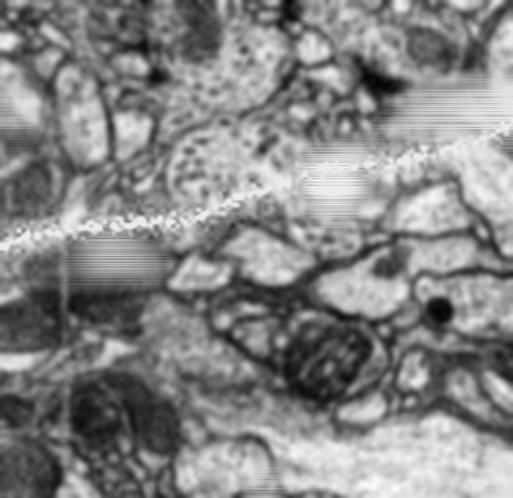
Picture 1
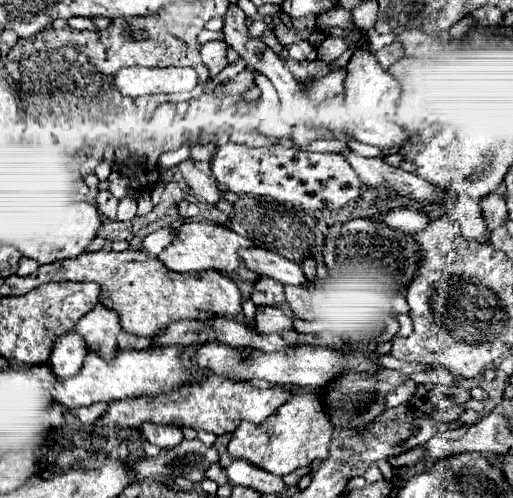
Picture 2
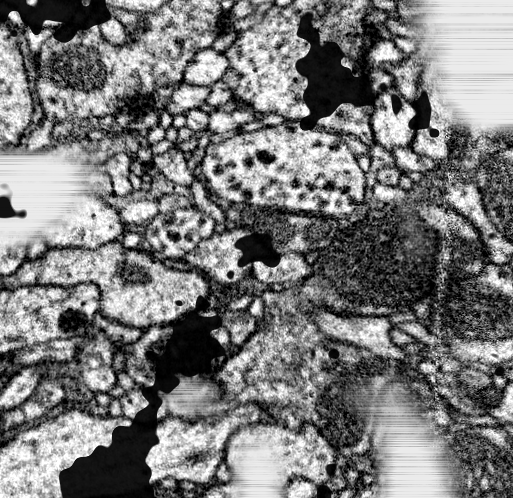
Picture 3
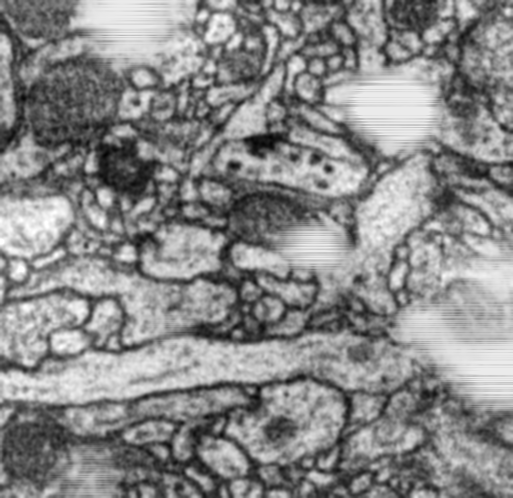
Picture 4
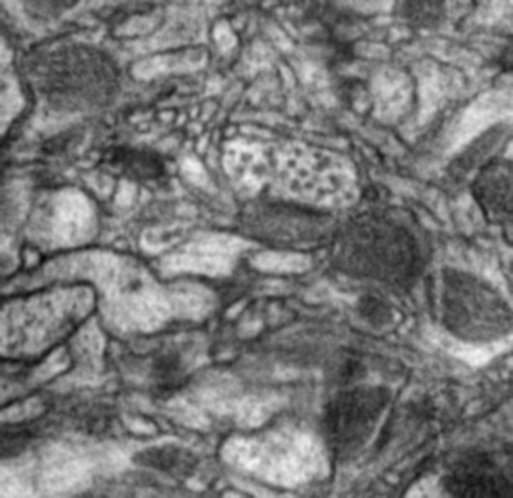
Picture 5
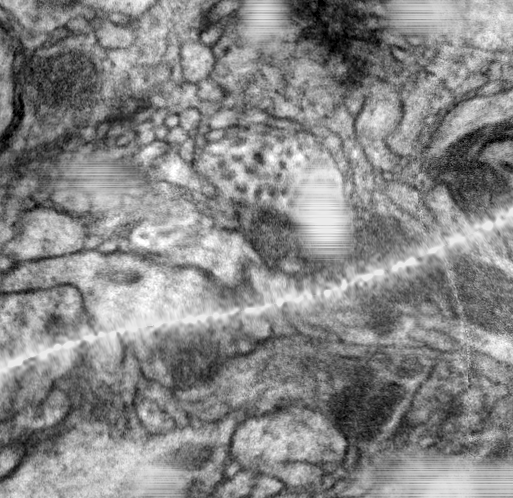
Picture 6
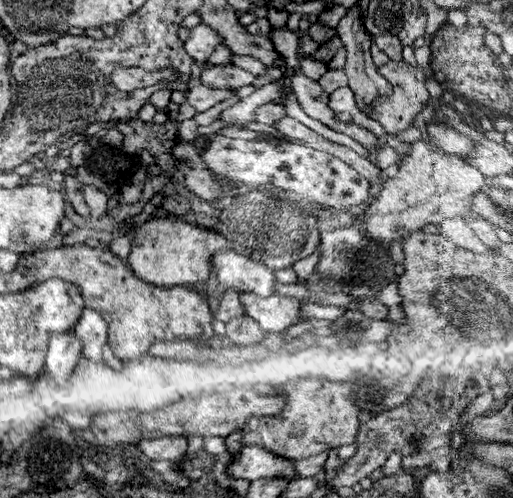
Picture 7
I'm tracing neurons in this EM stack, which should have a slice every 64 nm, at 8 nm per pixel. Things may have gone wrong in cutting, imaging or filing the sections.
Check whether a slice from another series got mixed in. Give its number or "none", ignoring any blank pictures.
none

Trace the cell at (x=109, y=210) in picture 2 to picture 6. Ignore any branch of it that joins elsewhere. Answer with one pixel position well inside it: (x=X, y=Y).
(x=75, y=200)

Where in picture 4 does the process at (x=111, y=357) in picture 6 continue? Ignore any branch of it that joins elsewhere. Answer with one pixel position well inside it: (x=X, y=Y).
(x=107, y=320)

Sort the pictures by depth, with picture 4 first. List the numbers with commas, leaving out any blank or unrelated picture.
4, 7, 2, 5, 6, 3, 1

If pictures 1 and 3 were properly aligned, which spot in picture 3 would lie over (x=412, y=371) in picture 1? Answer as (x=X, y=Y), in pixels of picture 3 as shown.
(x=100, y=374)

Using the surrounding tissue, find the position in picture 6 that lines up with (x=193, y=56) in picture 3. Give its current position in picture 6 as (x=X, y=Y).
(x=179, y=52)

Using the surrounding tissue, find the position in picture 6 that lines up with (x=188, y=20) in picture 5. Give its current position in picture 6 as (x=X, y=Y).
(x=159, y=37)

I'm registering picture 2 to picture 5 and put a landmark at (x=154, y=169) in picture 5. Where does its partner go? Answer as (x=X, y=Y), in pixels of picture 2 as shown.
(x=155, y=178)

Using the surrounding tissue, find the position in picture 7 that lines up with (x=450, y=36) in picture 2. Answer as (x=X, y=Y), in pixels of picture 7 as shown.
(x=423, y=46)

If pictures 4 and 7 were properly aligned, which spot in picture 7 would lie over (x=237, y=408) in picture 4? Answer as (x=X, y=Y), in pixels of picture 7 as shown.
(x=250, y=411)

